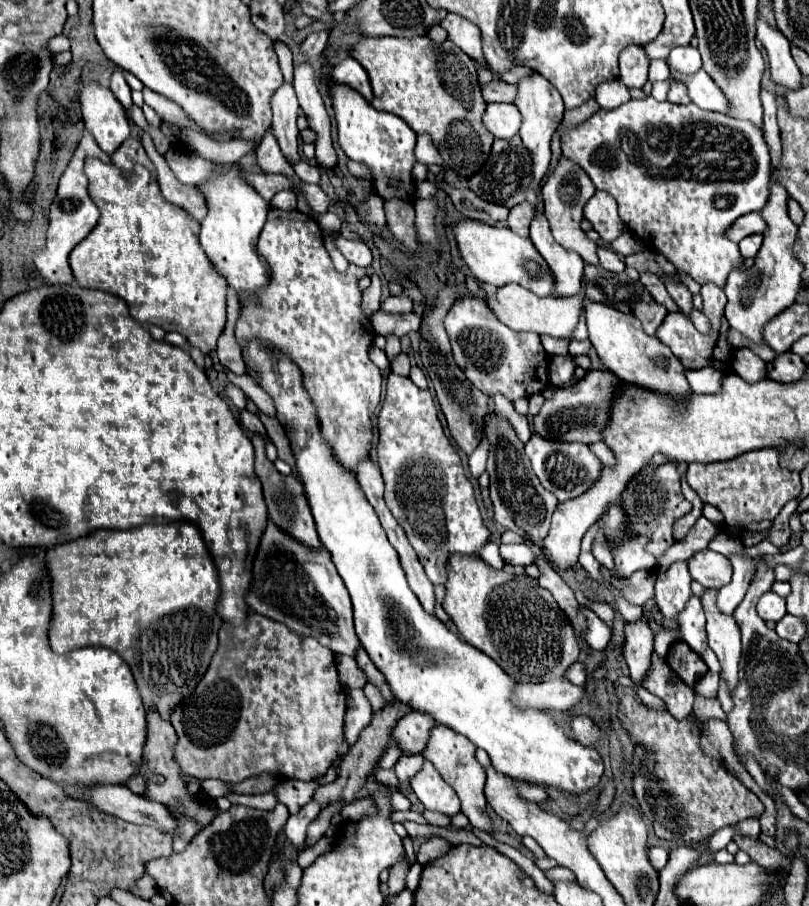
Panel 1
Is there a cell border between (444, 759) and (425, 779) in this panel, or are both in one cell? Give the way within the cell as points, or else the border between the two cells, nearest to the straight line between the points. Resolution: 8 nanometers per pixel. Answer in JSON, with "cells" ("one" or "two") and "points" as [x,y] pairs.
{"cells":"two","points":[[424,760],[429,760],[437,769],[439,775],[453,787],[461,802],[461,812]]}

